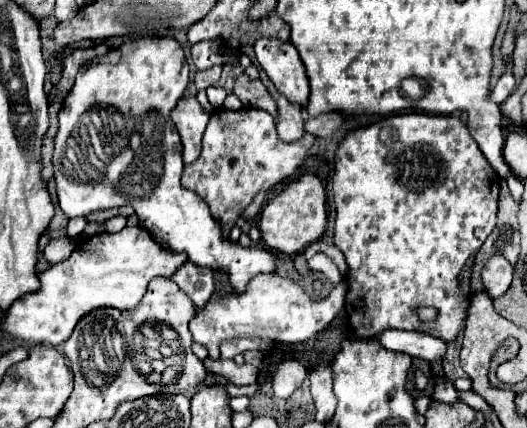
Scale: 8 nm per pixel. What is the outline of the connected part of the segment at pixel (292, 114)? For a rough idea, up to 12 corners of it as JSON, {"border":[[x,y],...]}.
{"border":[[260,76],[278,102],[278,136],[298,140],[304,134],[302,106],[288,102]]}

